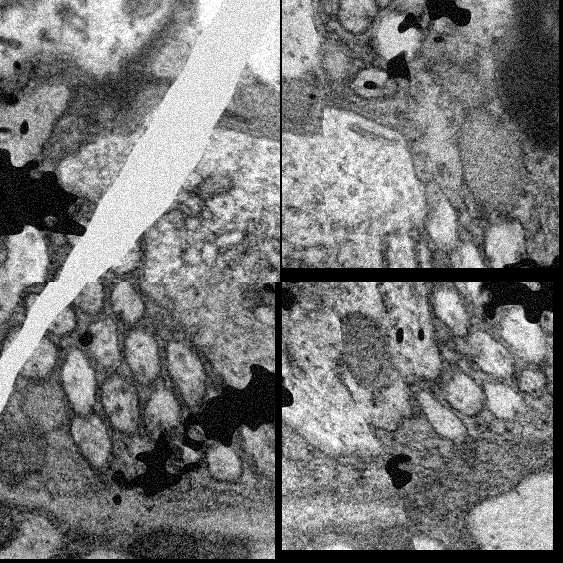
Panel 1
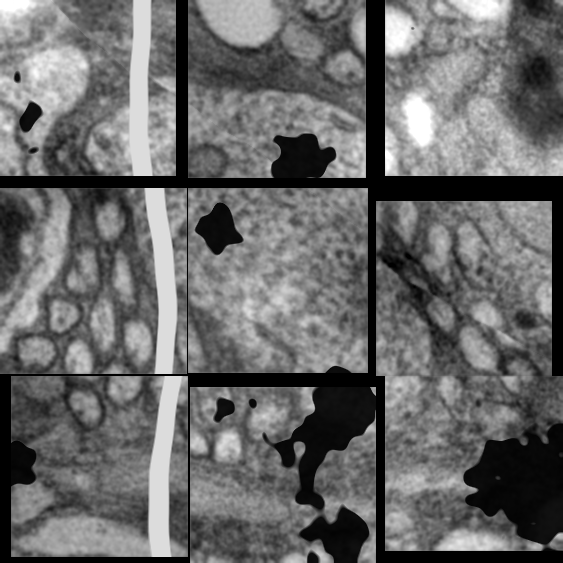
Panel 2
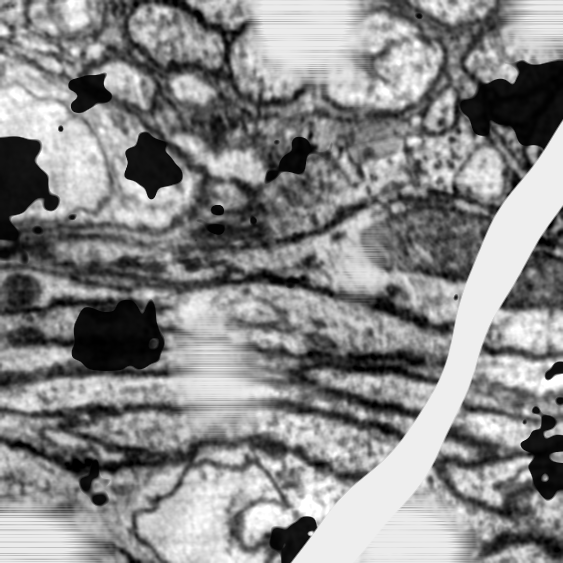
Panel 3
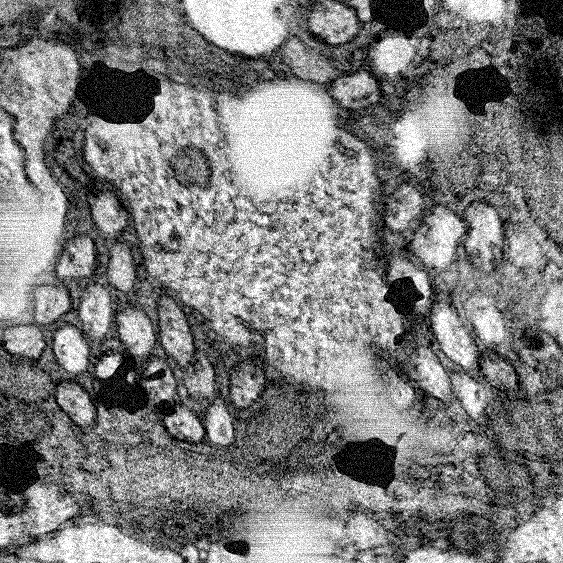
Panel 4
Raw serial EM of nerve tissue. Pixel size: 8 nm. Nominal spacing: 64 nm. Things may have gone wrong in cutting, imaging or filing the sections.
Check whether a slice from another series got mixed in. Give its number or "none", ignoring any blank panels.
3

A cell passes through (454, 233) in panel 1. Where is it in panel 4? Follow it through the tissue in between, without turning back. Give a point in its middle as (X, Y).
(404, 208)

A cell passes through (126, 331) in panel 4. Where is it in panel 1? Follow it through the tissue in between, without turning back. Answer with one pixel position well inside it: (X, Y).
(141, 351)

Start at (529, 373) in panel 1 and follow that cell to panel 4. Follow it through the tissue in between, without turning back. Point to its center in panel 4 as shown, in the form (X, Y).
(499, 373)

